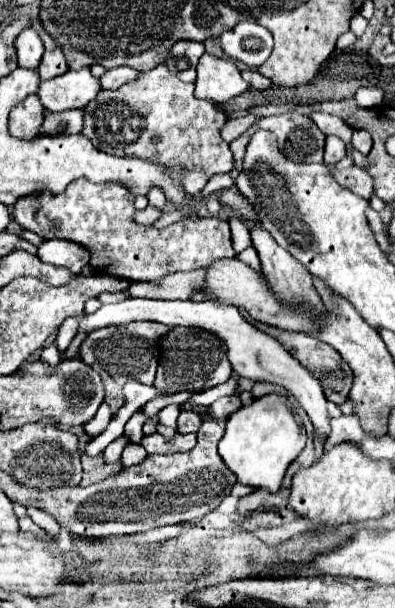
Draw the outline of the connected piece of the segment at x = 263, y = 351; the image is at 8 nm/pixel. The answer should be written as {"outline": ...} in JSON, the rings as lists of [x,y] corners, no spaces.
{"outline":[[[129,298],[117,304],[103,304],[97,312],[93,314],[85,314],[79,320],[79,328],[77,332],[93,332],[99,328],[107,328],[107,326],[119,326],[119,324],[129,324],[133,320],[153,320],[153,322],[161,322],[167,326],[187,326],[187,328],[203,328],[203,330],[211,330],[213,334],[217,334],[225,344],[227,344],[227,356],[229,362],[233,366],[233,372],[237,376],[249,378],[253,382],[271,382],[271,384],[279,384],[283,386],[299,404],[301,408],[309,414],[315,430],[323,436],[323,440],[327,438],[327,430],[329,430],[329,414],[327,414],[327,400],[323,394],[323,388],[319,386],[319,382],[307,372],[307,368],[299,366],[299,362],[295,362],[295,358],[291,358],[291,354],[287,354],[287,350],[283,350],[283,346],[279,346],[279,342],[275,342],[275,338],[259,332],[255,326],[251,326],[235,306],[229,304],[221,304],[221,302],[193,302],[193,300],[145,300],[145,298]]]}

